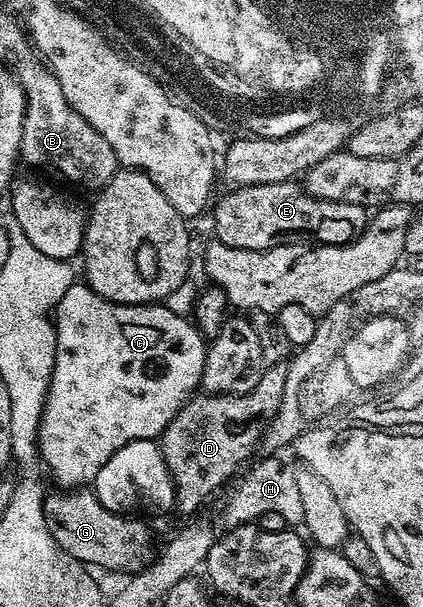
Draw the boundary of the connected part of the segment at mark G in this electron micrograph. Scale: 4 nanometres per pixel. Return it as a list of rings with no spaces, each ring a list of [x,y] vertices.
[[[72,488],[67,492],[60,492],[64,494],[52,494],[49,493],[47,497],[44,499],[44,515],[46,516],[46,524],[50,528],[50,532],[54,536],[54,540],[60,545],[60,549],[64,551],[64,553],[71,556],[71,558],[75,558],[77,562],[83,562],[87,564],[89,567],[97,568],[96,566],[101,566],[104,570],[128,570],[127,572],[139,572],[143,570],[146,566],[146,559],[144,557],[147,556],[148,550],[144,547],[144,542],[148,542],[152,538],[152,534],[147,530],[146,527],[143,526],[142,523],[139,522],[139,517],[136,516],[125,516],[123,514],[113,514],[110,508],[106,508],[103,504],[98,500],[98,496],[91,489],[88,488]]]

